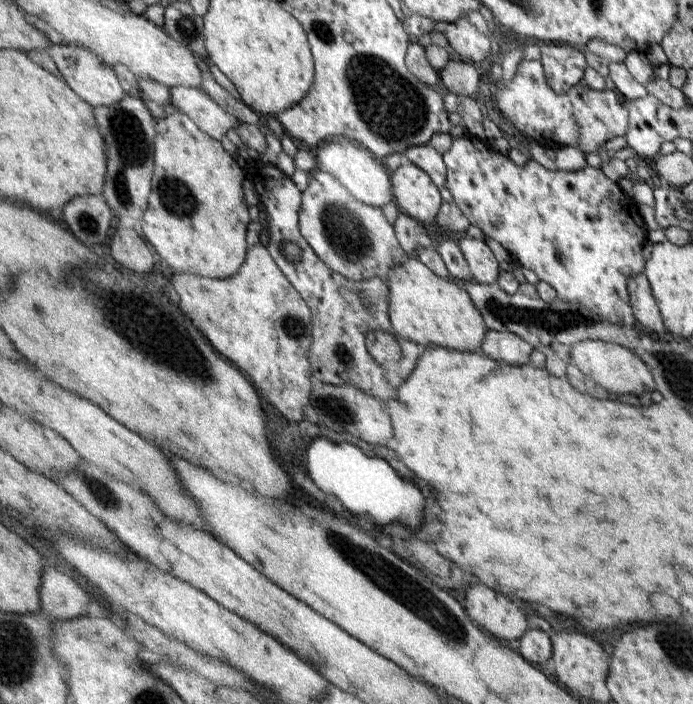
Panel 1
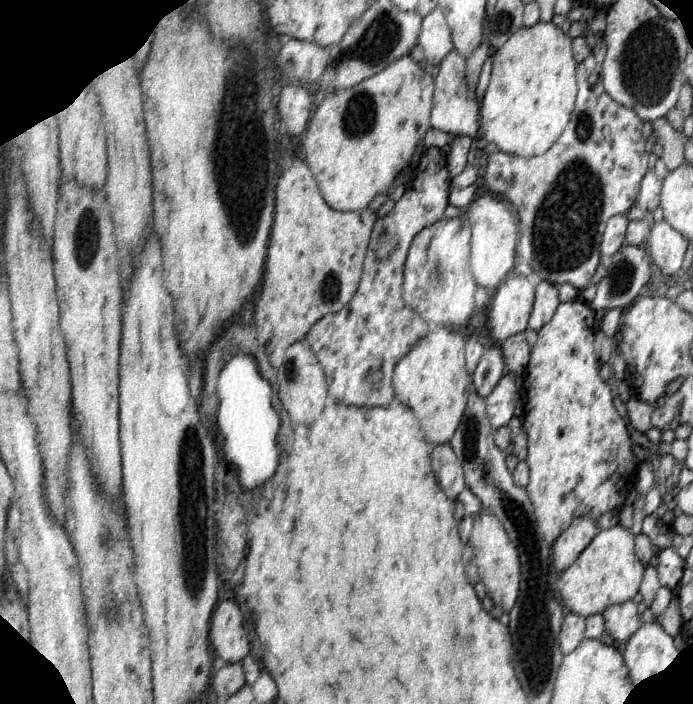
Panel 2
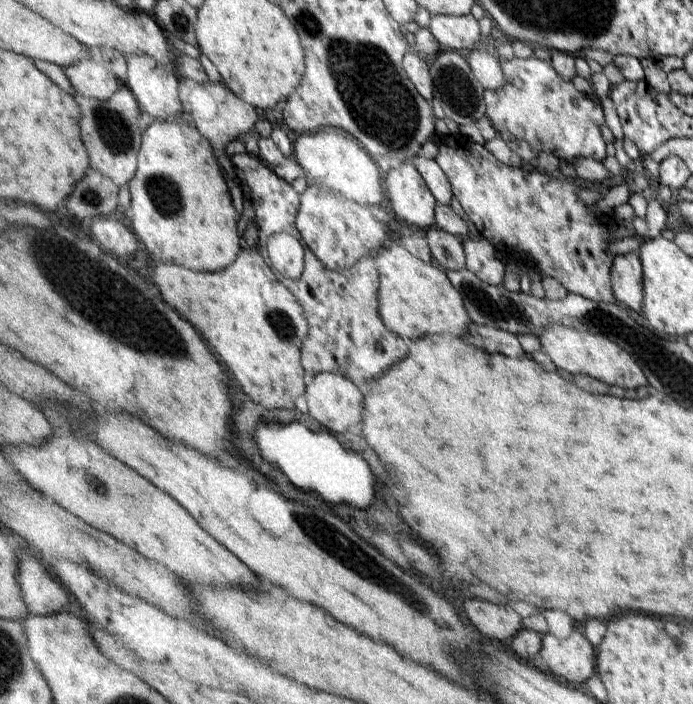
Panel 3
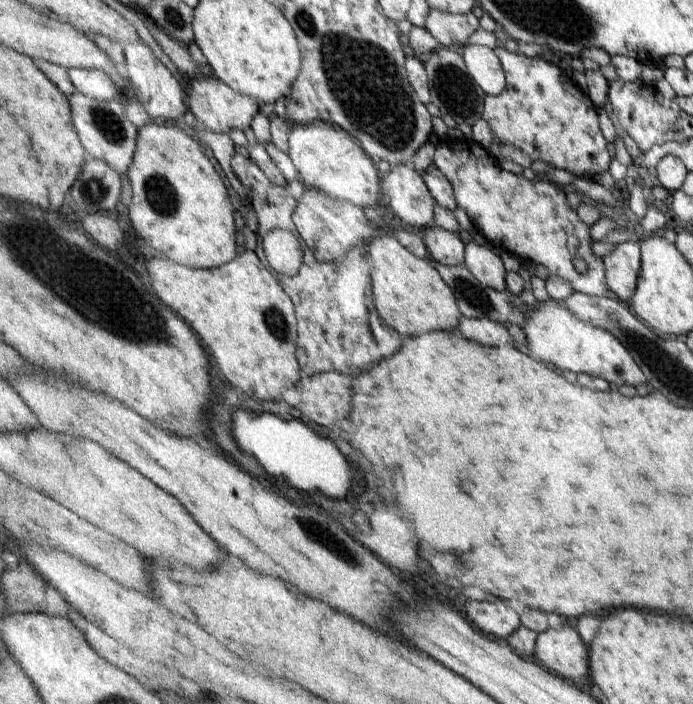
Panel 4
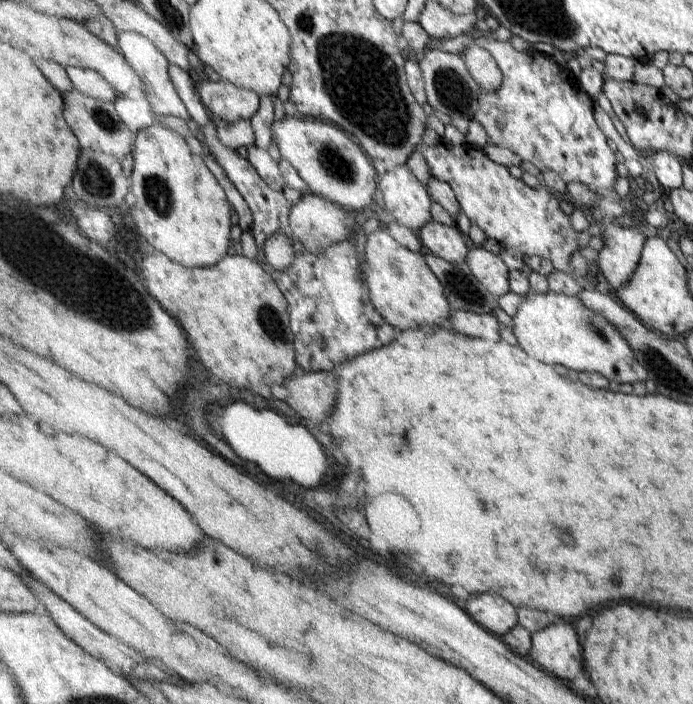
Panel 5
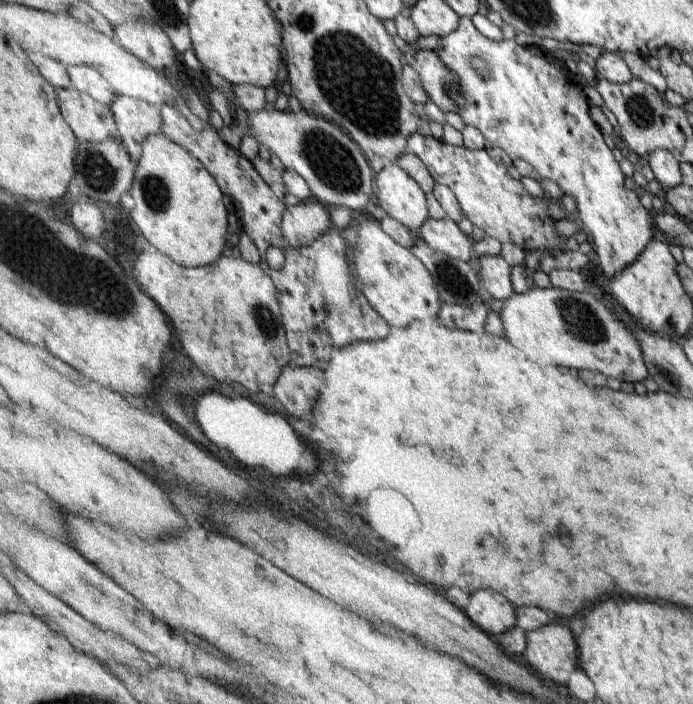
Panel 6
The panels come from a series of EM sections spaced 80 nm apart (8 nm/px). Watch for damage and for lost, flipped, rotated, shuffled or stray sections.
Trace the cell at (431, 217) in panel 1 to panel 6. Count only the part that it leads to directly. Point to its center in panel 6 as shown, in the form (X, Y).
(400, 196)

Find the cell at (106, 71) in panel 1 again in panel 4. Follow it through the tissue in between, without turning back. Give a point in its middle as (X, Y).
(96, 84)

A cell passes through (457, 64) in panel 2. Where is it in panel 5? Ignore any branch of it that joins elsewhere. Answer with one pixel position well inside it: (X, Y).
(224, 100)

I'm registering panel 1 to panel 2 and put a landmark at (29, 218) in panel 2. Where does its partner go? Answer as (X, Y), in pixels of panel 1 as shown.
(45, 519)

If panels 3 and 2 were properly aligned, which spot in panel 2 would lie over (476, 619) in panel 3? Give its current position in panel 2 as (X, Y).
(216, 619)

